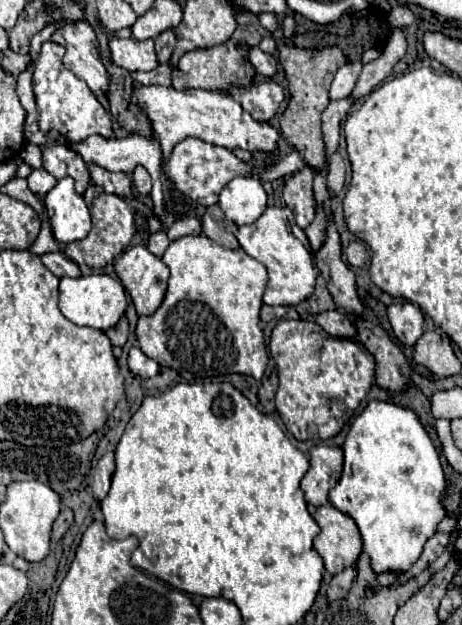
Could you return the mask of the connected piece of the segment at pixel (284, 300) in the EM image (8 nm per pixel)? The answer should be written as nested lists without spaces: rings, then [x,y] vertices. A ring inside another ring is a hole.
[[[267,206],[265,212],[253,224],[239,226],[237,240],[241,248],[255,260],[259,260],[267,272],[267,290],[263,302],[269,306],[297,306],[313,294],[317,270],[305,232],[295,224],[293,212],[287,206]]]

